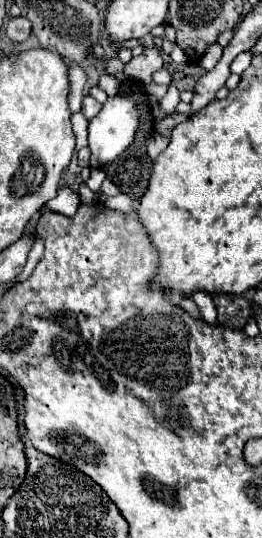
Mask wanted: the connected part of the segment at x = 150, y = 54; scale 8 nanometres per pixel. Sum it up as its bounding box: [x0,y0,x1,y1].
[124,49,162,85]

